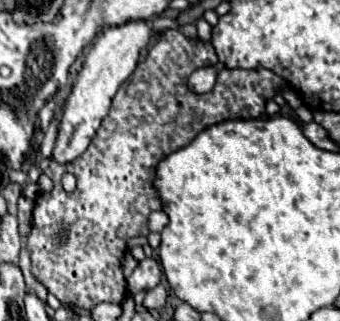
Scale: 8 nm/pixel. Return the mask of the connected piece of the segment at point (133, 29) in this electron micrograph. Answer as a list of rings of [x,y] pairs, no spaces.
[[[129,21],[121,27],[109,27],[99,35],[93,43],[93,47],[87,51],[85,61],[73,79],[71,95],[65,99],[61,119],[59,119],[59,133],[53,147],[53,159],[61,165],[73,163],[77,157],[85,153],[91,139],[95,137],[103,117],[109,113],[111,101],[121,87],[123,81],[133,73],[139,61],[141,49],[149,43],[151,29],[145,21]]]

